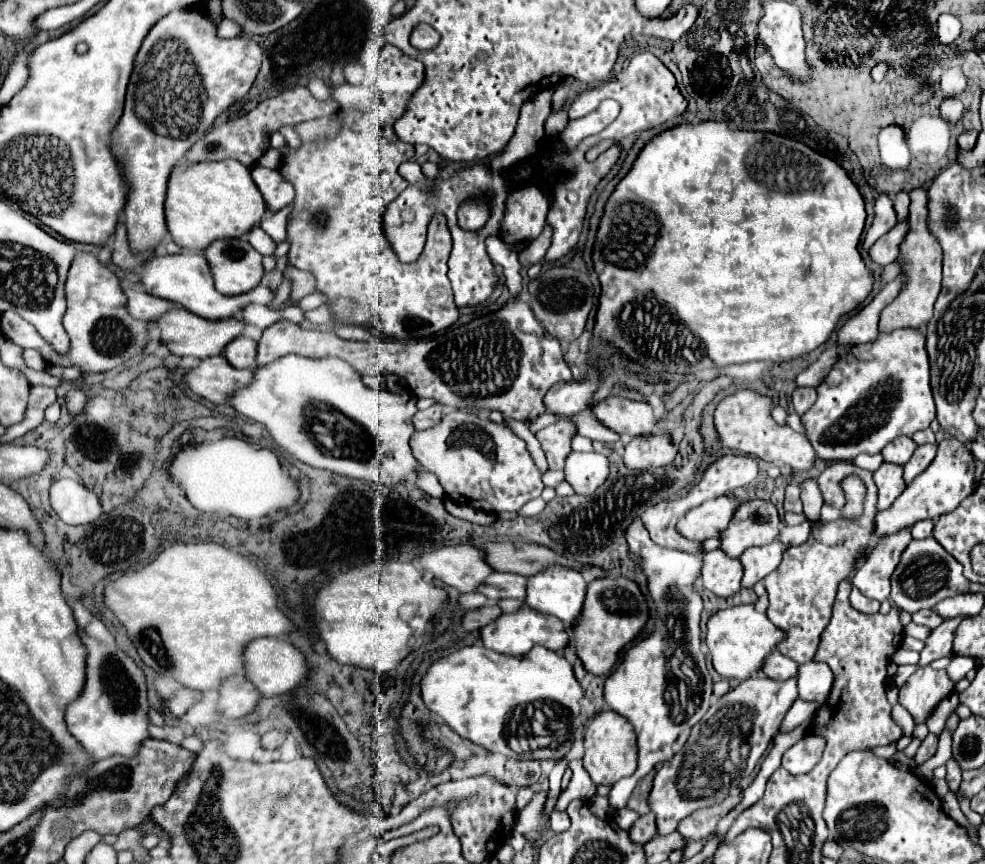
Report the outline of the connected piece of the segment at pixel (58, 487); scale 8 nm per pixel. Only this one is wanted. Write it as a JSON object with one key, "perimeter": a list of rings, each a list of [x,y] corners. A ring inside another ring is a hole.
{"perimeter":[[[60,478],[52,484],[50,504],[60,516],[60,520],[70,526],[96,522],[102,514],[98,496],[70,478]]]}

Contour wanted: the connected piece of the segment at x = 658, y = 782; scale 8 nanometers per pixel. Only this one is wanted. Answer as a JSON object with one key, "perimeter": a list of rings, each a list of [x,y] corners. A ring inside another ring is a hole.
{"perimeter":[[[762,676],[748,678],[718,698],[700,724],[694,726],[686,746],[654,776],[648,804],[656,814],[658,834],[666,836],[674,832],[682,818],[700,808],[722,802],[734,788],[740,788],[746,782],[744,778],[752,776],[758,760],[780,730],[780,724],[796,698],[796,678],[776,682]]]}

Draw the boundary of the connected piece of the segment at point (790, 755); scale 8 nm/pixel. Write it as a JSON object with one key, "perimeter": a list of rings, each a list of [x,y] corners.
{"perimeter":[[[806,734],[802,740],[798,740],[784,752],[782,766],[790,774],[806,774],[816,766],[816,762],[820,762],[824,746],[826,746],[824,738],[816,734]]]}

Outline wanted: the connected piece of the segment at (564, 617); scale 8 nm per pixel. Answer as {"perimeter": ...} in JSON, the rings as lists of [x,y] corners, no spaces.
{"perimeter":[[[550,566],[544,572],[528,578],[526,604],[540,614],[560,618],[562,622],[566,622],[566,626],[572,628],[580,620],[580,610],[582,610],[584,598],[586,598],[586,586],[588,586],[588,582],[582,578],[580,572],[566,570],[564,566]]]}

